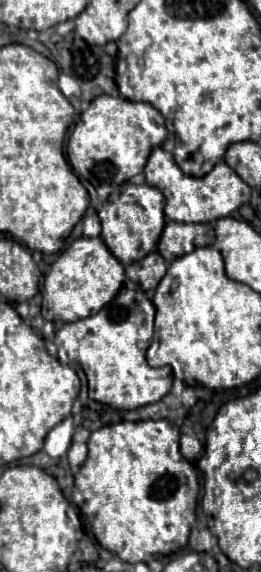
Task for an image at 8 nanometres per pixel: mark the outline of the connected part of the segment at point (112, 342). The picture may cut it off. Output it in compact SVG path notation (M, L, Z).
M123 288L111 304L95 316L63 324L55 336L57 357L61 362L79 362L87 374L88 396L117 410L135 410L159 402L173 384L173 370L169 366L151 368L145 352L153 338L155 306L143 290Z

